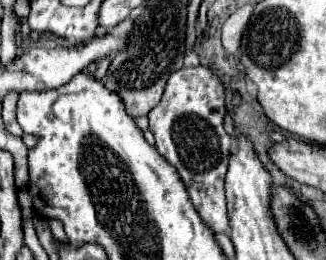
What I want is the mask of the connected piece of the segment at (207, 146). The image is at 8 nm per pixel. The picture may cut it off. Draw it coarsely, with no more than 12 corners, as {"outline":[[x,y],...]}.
{"outline":[[176,70],[148,114],[212,232],[230,228],[224,86]]}

